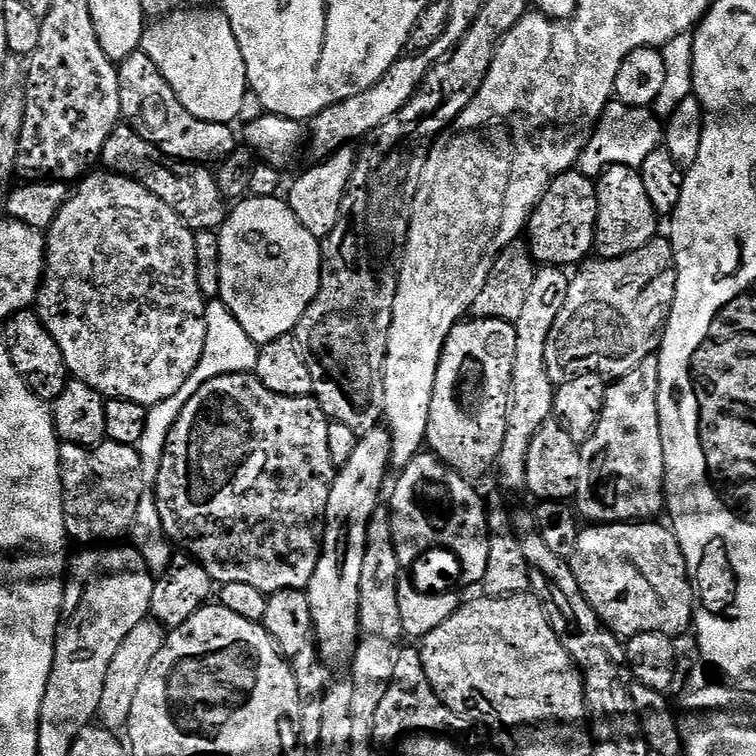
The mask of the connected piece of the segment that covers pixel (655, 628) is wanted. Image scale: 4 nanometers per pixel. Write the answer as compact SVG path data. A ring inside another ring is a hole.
M633 522L631 524L598 524L589 523L587 526L580 528L578 534L577 545L571 556L570 563L574 570L574 578L578 578L578 586L582 590L582 594L590 602L590 606L594 606L594 610L598 614L598 618L602 618L602 622L611 632L621 638L627 638L634 634L642 634L643 632L661 632L667 636L679 637L679 632L684 632L693 627L694 613L698 607L698 601L695 591L692 587L692 578L688 574L688 563L680 549L680 543L676 540L676 534L672 531L667 523L656 524L660 522Z

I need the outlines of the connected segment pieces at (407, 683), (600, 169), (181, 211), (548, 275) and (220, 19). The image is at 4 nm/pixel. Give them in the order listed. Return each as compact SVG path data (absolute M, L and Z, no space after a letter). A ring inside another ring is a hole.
M419 647L404 648L395 653L394 674L382 702L378 702L378 711L374 714L373 741L377 745L392 744L399 736L409 734L444 734L453 722L456 712L438 698L430 678L426 678L426 666L422 666L422 654Z
M613 99L606 106L602 118L582 150L578 171L583 176L599 178L610 166L630 166L639 170L650 153L661 147L663 139L664 124L651 107L635 108L622 103L621 100Z
M121 122L116 125L110 138L106 140L106 146L102 148L99 163L107 171L117 172L119 176L129 176L131 180L137 180L148 190L158 194L158 198L162 198L162 202L166 202L170 210L179 214L189 228L219 230L228 218L230 204L224 199L218 186L215 171L203 164L167 156L143 131L127 123Z
M540 266L536 269L534 286L526 298L522 314L514 321L516 326L516 353L512 375L512 399L508 409L506 438L502 438L502 450L498 461L498 473L508 488L523 489L528 483L526 460L530 454L530 442L543 424L554 416L556 388L546 366L546 338L556 325L562 306L566 306L569 273L560 266Z
M219 7L183 8L172 12L169 16L153 19L145 27L144 37L140 43L140 51L153 60L160 68L161 74L168 80L168 84L178 94L182 106L190 110L198 118L206 122L232 124L239 121L242 110L242 100L247 98L250 91L246 62L230 26L230 18Z

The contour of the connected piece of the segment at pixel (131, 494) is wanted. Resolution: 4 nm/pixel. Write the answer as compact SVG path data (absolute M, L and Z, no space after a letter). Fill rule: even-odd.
M105 439L93 448L61 443L60 477L64 487L64 518L69 533L81 536L85 545L116 542L119 536L133 531L138 506L146 494L144 488L145 461L133 445Z

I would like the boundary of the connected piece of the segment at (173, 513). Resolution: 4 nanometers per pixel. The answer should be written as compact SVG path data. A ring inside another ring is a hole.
M235 372L229 376L219 376L206 382L206 386L202 386L202 390L198 390L198 394L194 394L194 398L186 402L178 422L174 422L170 430L164 453L158 461L157 468L160 469L156 472L154 495L158 506L158 518L162 518L164 533L168 536L169 541L177 549L193 556L217 585L242 582L266 594L287 588L307 589L310 578L318 566L320 546L324 542L326 506L330 502L330 490L338 471L338 466L330 458L329 423L322 406L312 396L274 394L274 390L266 390L266 386L262 386L262 382L255 374Z

